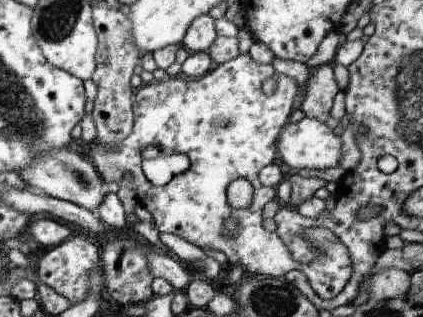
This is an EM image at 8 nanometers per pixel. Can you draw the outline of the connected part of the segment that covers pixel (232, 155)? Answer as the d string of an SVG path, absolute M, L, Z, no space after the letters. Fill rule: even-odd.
M240 54L197 78L176 75L161 81L152 81L151 84L143 85L135 95L132 133L119 143L118 149L109 150L95 144L90 155L95 168L106 183L112 181L119 184L128 171L134 175L134 189L137 195L146 195L138 197L138 203L150 212L160 234L166 232L179 235L203 250L222 251L233 266L240 266L250 277L265 275L284 278L288 272L298 270L304 273L312 289L323 300L329 300L336 297L352 277L353 261L344 242L330 229L320 226L306 228L304 237L311 247L315 248L315 256L309 262L302 263L293 258L292 252L276 232L270 232L262 226L263 207L270 200L277 198L277 190L262 185L258 172L264 166L272 164L278 155L277 141L283 127L289 123L288 119L294 110L293 101L298 91L299 87L291 77L275 72L272 64L258 65L250 54ZM274 77L276 88L271 95L267 95L262 90L262 85L266 79ZM148 145L157 145L162 155L187 155L190 162L188 169L174 176L166 185L155 186L142 169L142 150ZM240 178L247 179L252 184L253 196L247 208L234 209L227 200L227 187ZM230 216L239 219L242 225L236 239L222 237L224 221Z

